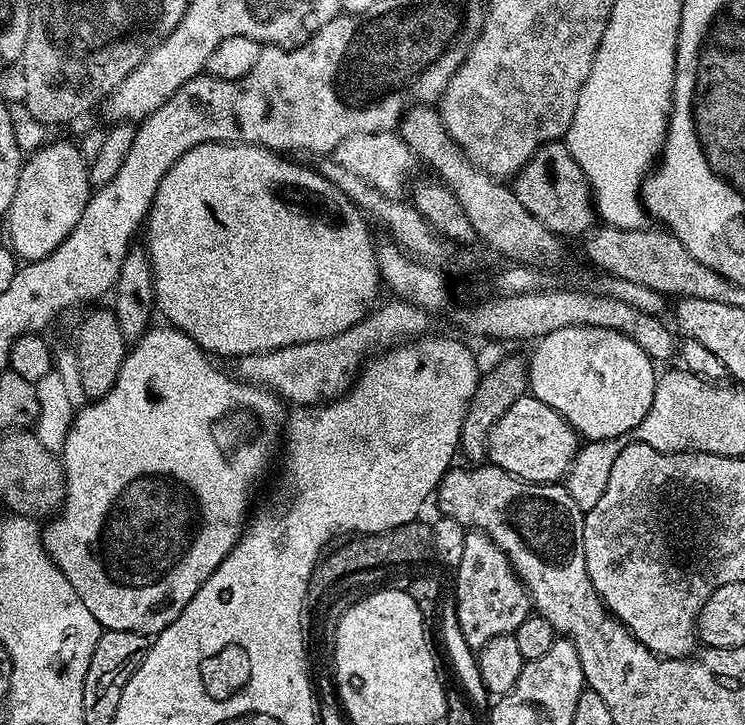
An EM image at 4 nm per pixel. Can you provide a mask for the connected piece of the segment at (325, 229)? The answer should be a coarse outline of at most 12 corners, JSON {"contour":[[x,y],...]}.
{"contour":[[200,144],[146,217],[154,308],[205,353],[355,328],[357,207]]}

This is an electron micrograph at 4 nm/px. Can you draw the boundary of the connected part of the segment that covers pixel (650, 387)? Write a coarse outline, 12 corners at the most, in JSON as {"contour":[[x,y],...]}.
{"contour":[[620,332],[539,337],[528,392],[588,442],[631,433],[658,372]]}

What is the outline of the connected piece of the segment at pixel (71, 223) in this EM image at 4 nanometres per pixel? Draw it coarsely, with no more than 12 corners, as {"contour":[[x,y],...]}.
{"contour":[[75,147],[23,161],[7,247],[41,260],[74,230],[86,199]]}

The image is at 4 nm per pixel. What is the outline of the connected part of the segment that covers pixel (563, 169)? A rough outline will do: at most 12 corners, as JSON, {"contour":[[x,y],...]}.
{"contour":[[563,143],[515,177],[522,206],[560,238],[597,223],[592,185]]}

